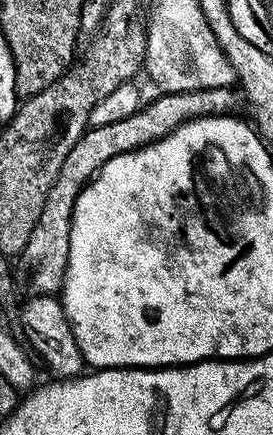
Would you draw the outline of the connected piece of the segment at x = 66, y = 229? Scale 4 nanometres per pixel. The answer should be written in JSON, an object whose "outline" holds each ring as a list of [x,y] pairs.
{"outline":[[[230,87],[223,89],[188,90],[187,93],[162,93],[151,104],[146,103],[144,108],[137,110],[132,116],[112,124],[88,127],[83,136],[75,142],[73,148],[63,160],[63,167],[59,170],[55,184],[44,201],[43,210],[39,214],[38,223],[27,240],[27,245],[19,255],[19,262],[25,268],[39,270],[60,262],[61,254],[69,254],[71,220],[74,214],[74,205],[81,191],[96,177],[107,160],[115,155],[125,154],[127,151],[138,150],[171,133],[175,127],[195,118],[223,116],[234,108],[238,95]]]}

